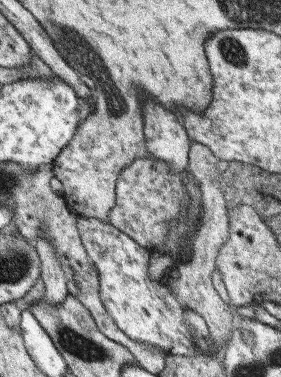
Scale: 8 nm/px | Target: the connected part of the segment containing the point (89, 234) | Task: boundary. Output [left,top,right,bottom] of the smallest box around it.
[76,215,197,355]

